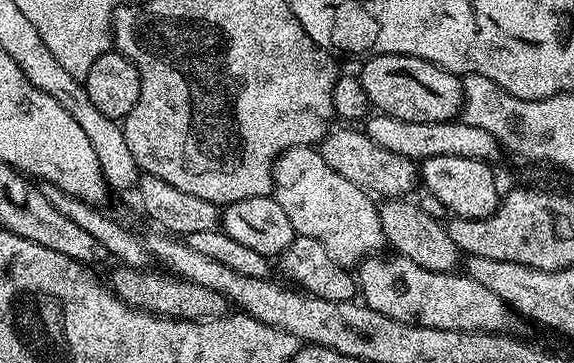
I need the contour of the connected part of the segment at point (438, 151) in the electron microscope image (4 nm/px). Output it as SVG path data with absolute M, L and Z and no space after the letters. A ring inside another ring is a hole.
M371 114L366 117L365 131L367 137L373 142L377 142L377 146L381 146L385 150L393 150L393 154L407 156L410 160L416 162L422 162L429 158L441 158L442 156L490 161L492 159L491 155L497 152L495 141L487 133L479 128L471 128L468 124L456 122L455 120L405 122L401 118Z

